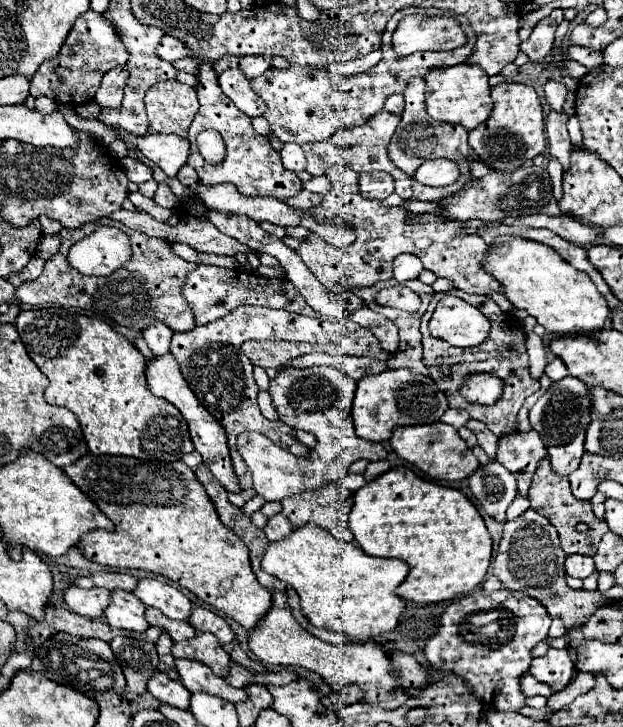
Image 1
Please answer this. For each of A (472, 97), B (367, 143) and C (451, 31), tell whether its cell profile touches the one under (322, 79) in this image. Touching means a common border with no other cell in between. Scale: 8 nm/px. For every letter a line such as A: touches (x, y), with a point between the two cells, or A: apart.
A: touches (444, 68)
B: touches (342, 128)
C: touches (427, 50)

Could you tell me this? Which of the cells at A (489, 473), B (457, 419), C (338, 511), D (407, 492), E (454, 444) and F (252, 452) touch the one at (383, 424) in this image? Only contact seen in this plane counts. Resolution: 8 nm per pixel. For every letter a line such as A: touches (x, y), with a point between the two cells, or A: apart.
A: apart
B: touches (443, 413)
C: apart
D: apart
E: touches (411, 424)
F: touches (353, 420)

